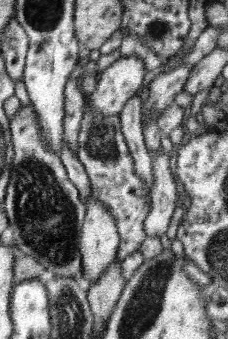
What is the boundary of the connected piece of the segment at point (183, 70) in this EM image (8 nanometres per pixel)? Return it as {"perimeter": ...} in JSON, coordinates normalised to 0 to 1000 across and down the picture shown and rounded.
{"perimeter":[[[803,186],[754,209],[689,221],[658,242],[623,301],[623,372],[627,354],[658,333],[693,348],[693,339],[763,304],[759,292],[772,277],[811,260],[838,201],[846,195],[811,195]]]}

